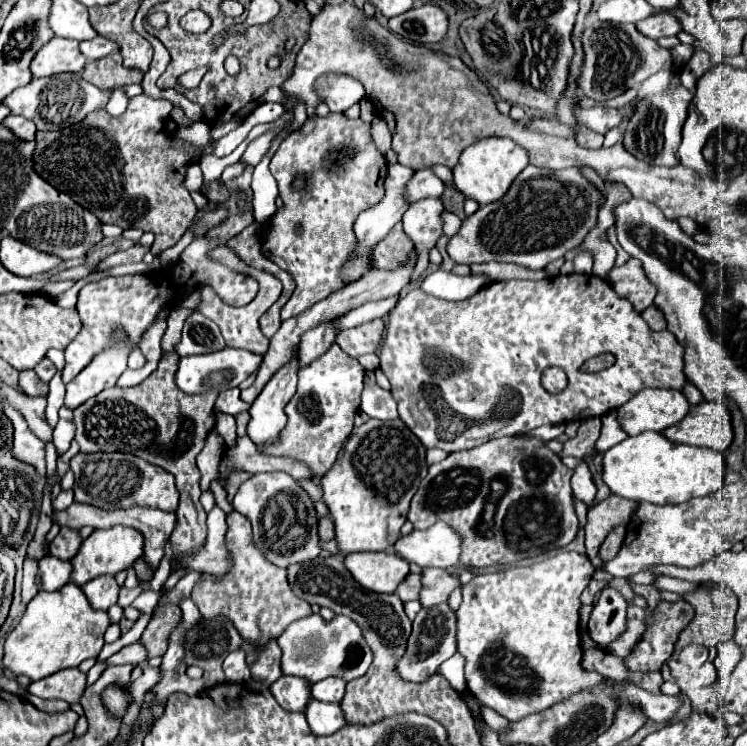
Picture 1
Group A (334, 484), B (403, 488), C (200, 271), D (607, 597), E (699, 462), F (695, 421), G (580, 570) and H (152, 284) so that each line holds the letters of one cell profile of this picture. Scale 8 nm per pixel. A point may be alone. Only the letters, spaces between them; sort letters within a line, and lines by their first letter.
A B
C H
D
E
F
G

